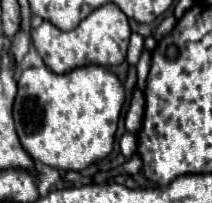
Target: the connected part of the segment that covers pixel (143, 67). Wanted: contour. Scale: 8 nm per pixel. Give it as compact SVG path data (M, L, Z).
M142 54L140 62L138 62L138 88L144 92L146 90L146 78L152 66L152 56L150 54Z

